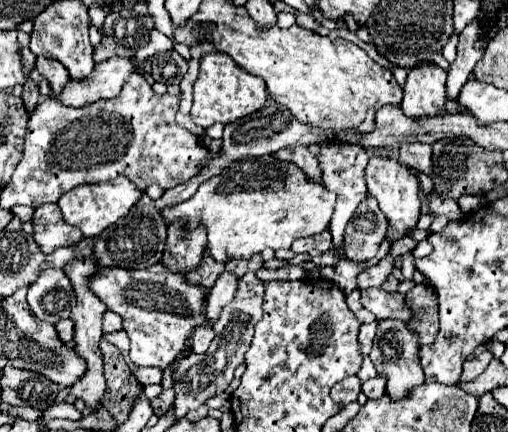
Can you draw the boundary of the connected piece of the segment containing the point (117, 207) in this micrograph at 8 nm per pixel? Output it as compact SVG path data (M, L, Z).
M116 177L114 181L106 181L106 183L74 187L60 197L58 205L60 205L64 221L68 225L78 227L84 237L98 237L106 227L116 223L120 217L128 215L130 207L136 203L136 199L140 195L142 195L142 191L138 191L138 187L134 187L134 183L130 183L126 177Z

